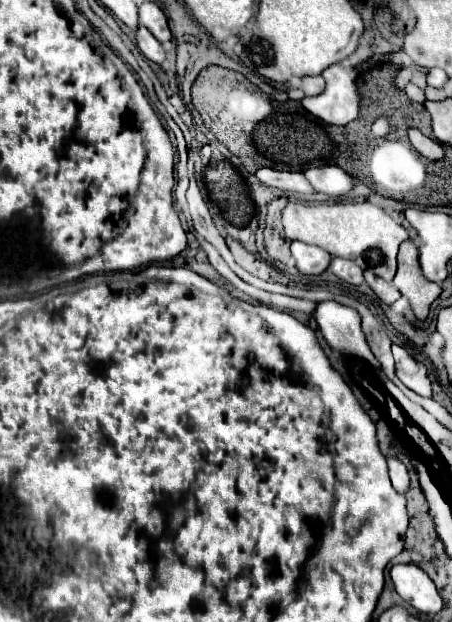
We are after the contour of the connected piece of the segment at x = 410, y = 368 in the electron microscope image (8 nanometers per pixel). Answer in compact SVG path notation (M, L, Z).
M392 345L392 353L394 353L394 361L396 361L398 379L406 387L416 391L418 395L432 397L432 389L430 389L430 379L426 375L426 367L420 361L412 359L410 353L400 345Z

